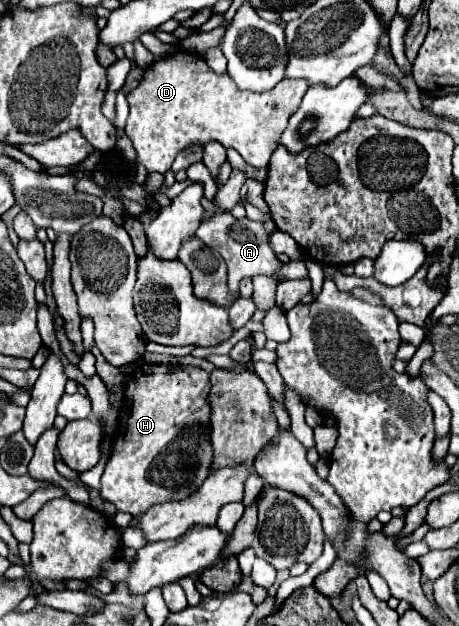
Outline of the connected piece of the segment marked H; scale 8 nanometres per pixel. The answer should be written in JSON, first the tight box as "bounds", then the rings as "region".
{"bounds":[100,364,212,514],"region":[[[140,364],[128,378],[124,388],[124,408],[120,408],[118,430],[112,440],[112,454],[104,468],[100,482],[100,496],[116,506],[118,512],[142,514],[158,502],[182,500],[194,494],[210,476],[212,446],[210,446],[210,406],[206,394],[210,392],[210,374],[184,366],[166,372],[166,366]]]}

